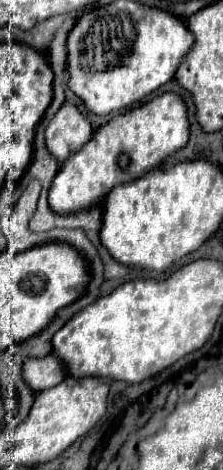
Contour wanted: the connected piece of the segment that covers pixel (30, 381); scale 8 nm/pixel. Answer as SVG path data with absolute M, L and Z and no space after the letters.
M55 355L27 359L23 363L23 381L31 391L41 393L43 389L51 389L65 379L65 367Z

